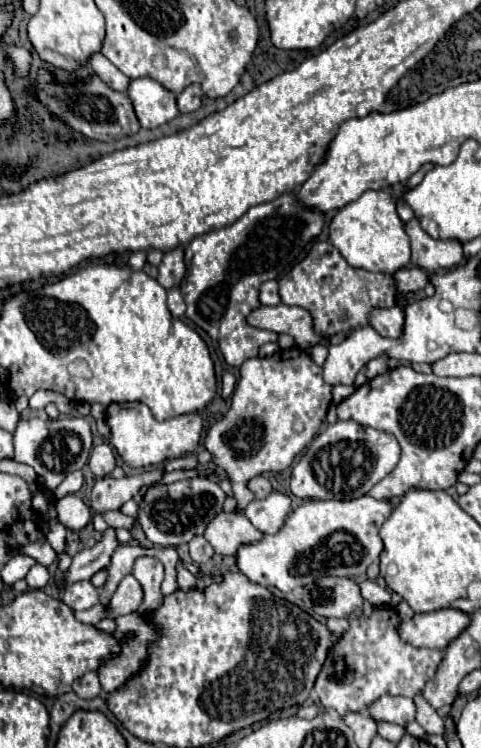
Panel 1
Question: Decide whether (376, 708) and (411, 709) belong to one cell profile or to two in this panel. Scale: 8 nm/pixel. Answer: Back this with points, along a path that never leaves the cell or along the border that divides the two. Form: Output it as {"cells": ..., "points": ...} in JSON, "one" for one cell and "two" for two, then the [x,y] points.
{"cells":"one","points":[[395,713]]}

